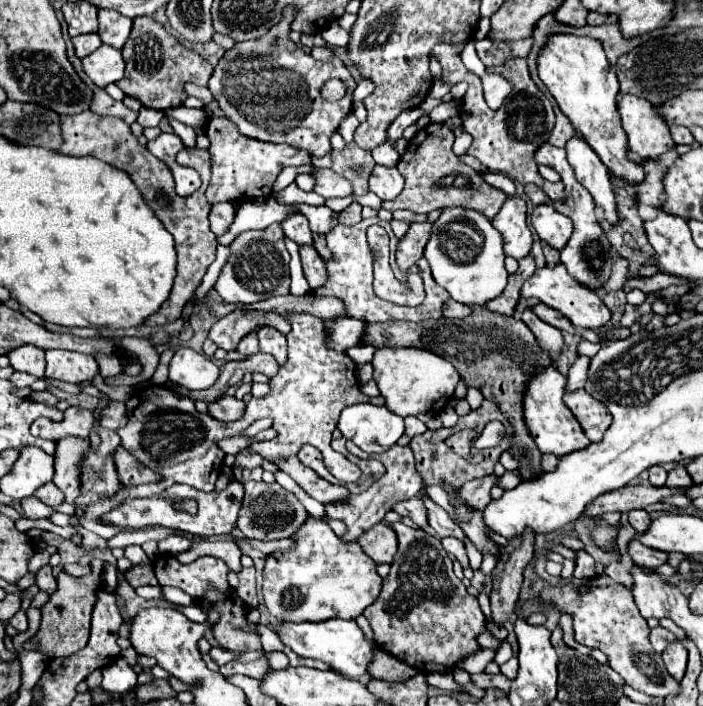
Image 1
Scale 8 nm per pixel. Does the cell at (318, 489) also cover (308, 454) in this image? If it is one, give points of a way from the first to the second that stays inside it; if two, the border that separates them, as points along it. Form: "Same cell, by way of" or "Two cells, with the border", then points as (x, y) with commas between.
Two cells, with the border (297, 456), (303, 465), (310, 467), (319, 477), (323, 477), (323, 479), (332, 483)

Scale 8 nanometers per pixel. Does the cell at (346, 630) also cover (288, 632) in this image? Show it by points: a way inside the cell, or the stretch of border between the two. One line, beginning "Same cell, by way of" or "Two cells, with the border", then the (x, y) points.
Same cell, by way of (343, 635), (310, 629)

